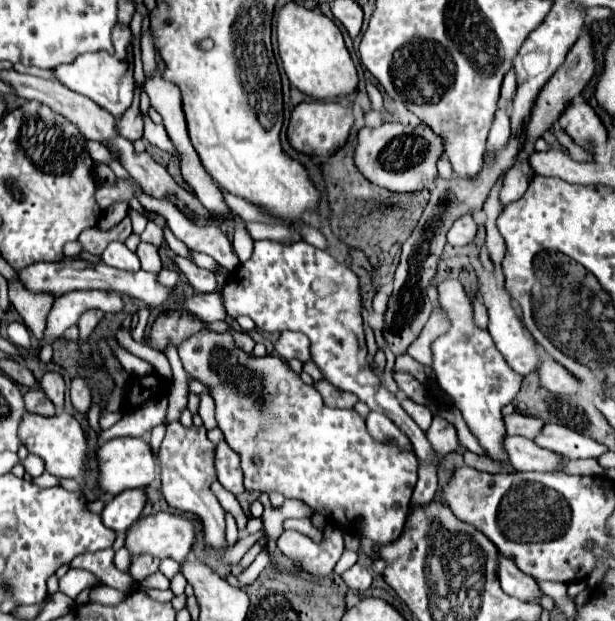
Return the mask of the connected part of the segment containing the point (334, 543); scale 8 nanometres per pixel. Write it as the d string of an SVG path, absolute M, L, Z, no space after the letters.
M325 526L323 532L325 540L315 544L298 531L285 530L277 540L277 548L291 560L301 562L305 572L313 576L327 576L343 552L343 536L337 526Z

